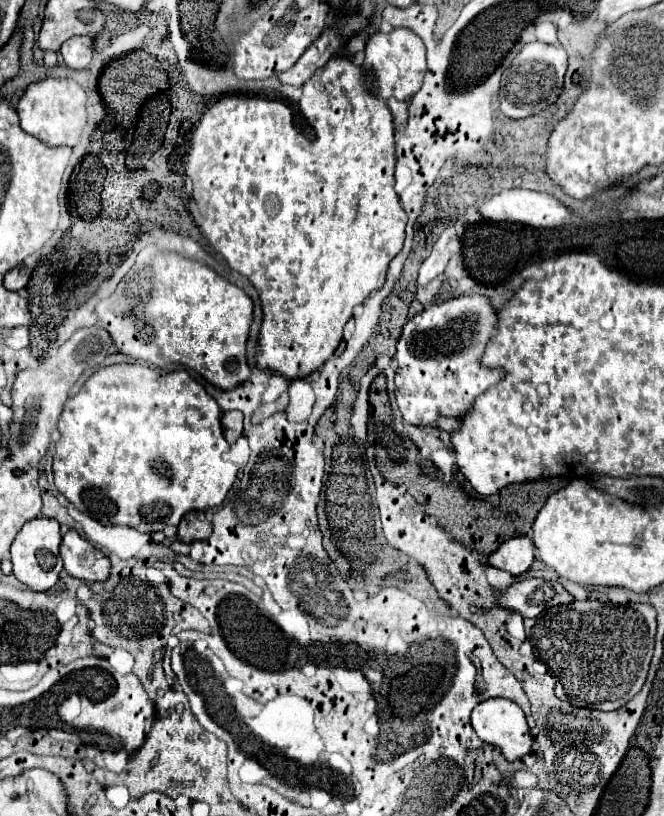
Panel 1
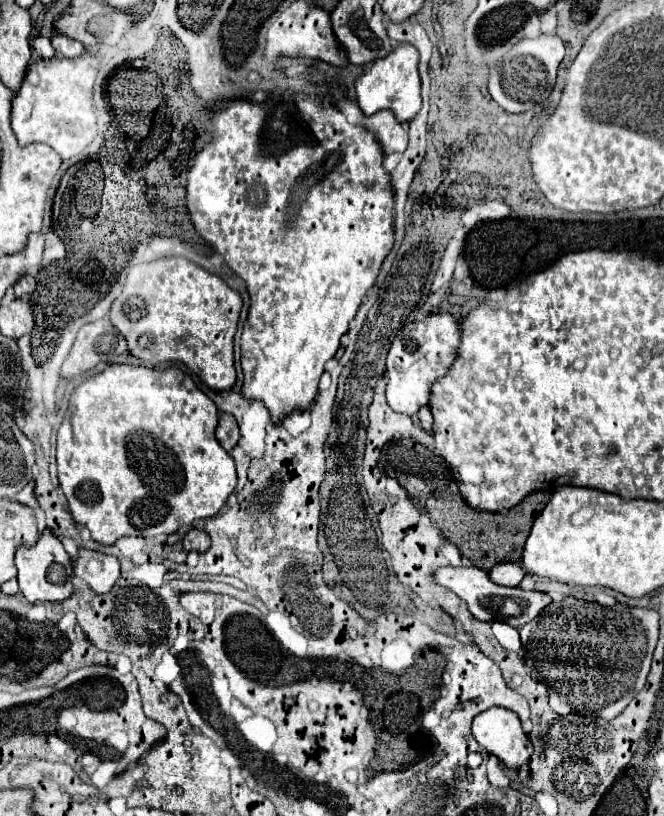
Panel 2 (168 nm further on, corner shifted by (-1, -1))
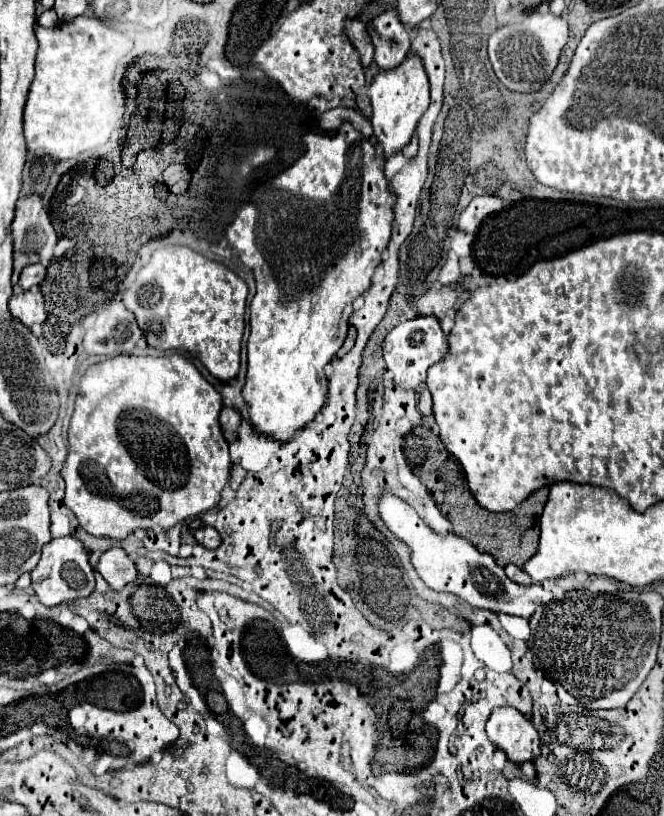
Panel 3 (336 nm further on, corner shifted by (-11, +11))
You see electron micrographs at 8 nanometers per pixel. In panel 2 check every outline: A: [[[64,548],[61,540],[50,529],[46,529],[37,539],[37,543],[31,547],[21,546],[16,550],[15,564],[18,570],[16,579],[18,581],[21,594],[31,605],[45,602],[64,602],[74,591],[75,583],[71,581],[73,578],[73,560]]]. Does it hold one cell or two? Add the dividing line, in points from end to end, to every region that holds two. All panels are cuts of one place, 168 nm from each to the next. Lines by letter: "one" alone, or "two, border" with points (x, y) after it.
A: one

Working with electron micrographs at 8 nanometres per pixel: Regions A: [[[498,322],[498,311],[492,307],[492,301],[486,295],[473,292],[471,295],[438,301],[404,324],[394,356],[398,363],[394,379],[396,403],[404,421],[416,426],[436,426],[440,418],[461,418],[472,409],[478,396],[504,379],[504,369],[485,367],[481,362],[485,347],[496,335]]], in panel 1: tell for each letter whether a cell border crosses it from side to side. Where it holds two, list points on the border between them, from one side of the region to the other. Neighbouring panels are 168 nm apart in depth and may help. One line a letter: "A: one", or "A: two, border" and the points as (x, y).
A: one

